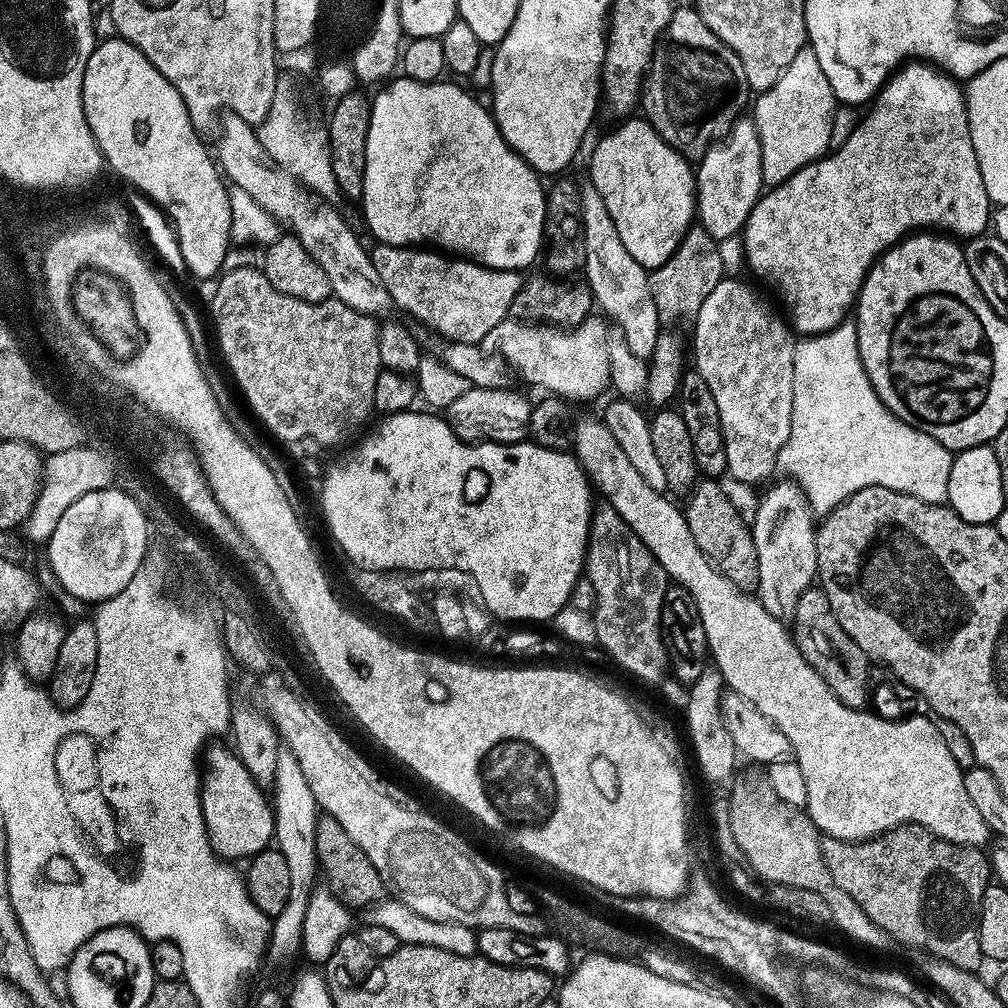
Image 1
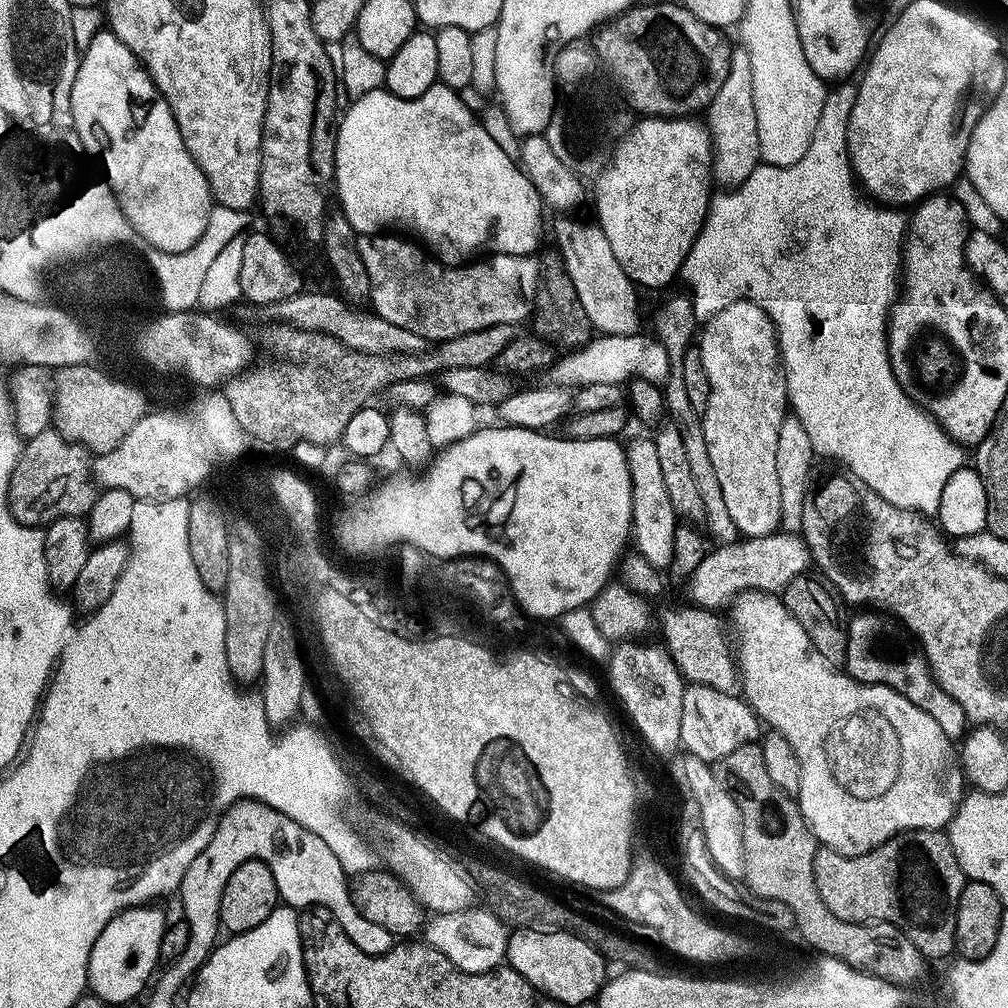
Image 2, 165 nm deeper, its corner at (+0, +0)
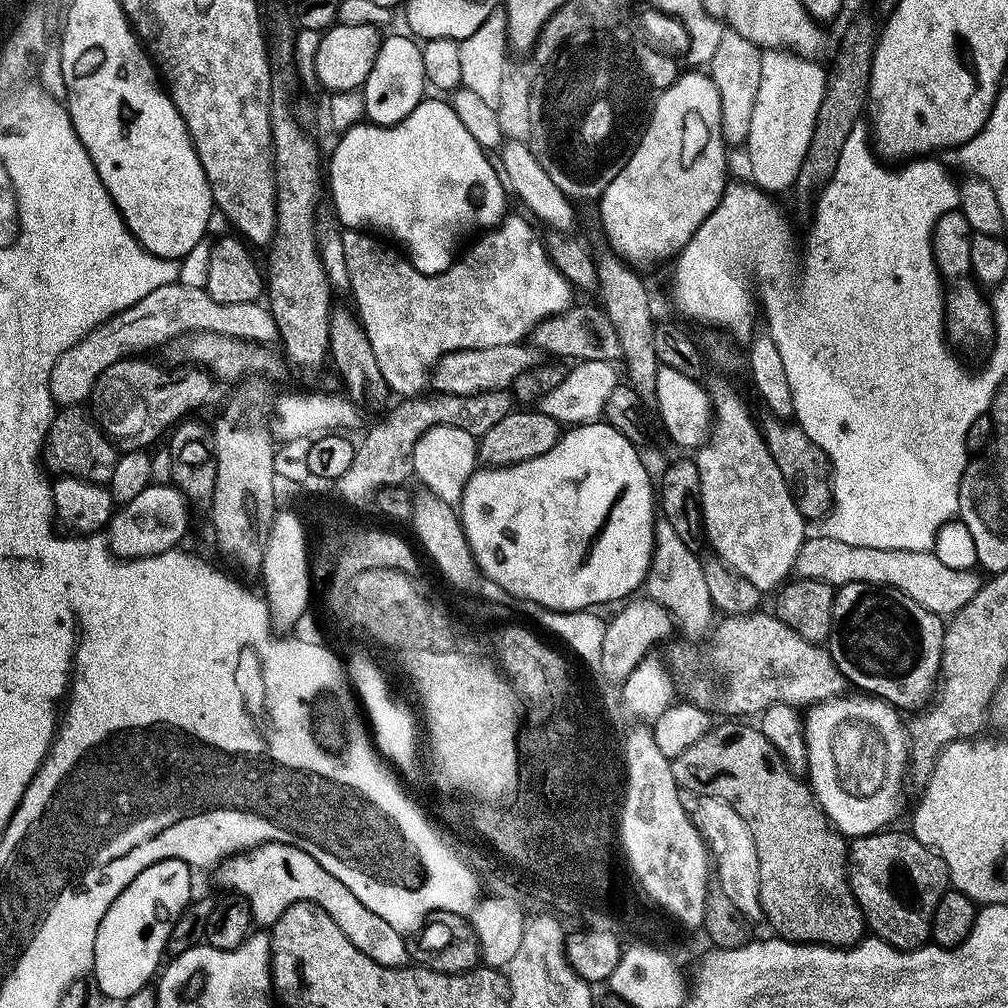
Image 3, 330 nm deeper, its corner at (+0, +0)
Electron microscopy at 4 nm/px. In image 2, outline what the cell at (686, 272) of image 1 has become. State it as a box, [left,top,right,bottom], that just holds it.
[655,296,740,545]

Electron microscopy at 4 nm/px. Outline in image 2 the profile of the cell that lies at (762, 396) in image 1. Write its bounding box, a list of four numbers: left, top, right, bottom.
[698,300,789,537]

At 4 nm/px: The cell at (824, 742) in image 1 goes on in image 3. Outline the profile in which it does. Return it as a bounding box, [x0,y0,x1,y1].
[803,694,910,838]

